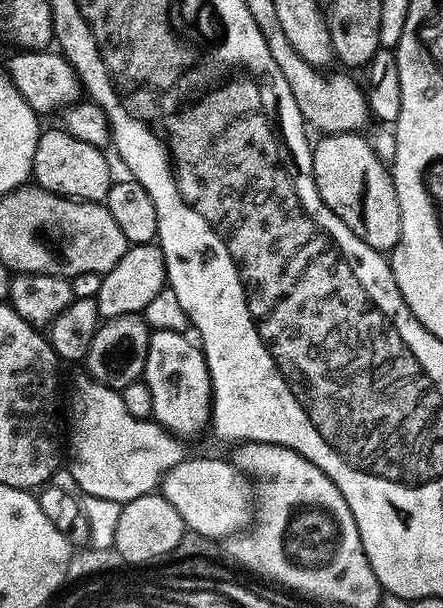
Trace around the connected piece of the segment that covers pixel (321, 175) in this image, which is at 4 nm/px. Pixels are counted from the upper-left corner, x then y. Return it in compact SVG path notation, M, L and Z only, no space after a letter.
M359 131L324 134L319 139L312 144L312 173L322 202L326 202L326 206L330 206L330 210L334 210L334 214L338 214L338 218L342 218L366 246L391 253L402 234L402 210L398 210L398 194L394 190L389 165L372 149L369 137Z

